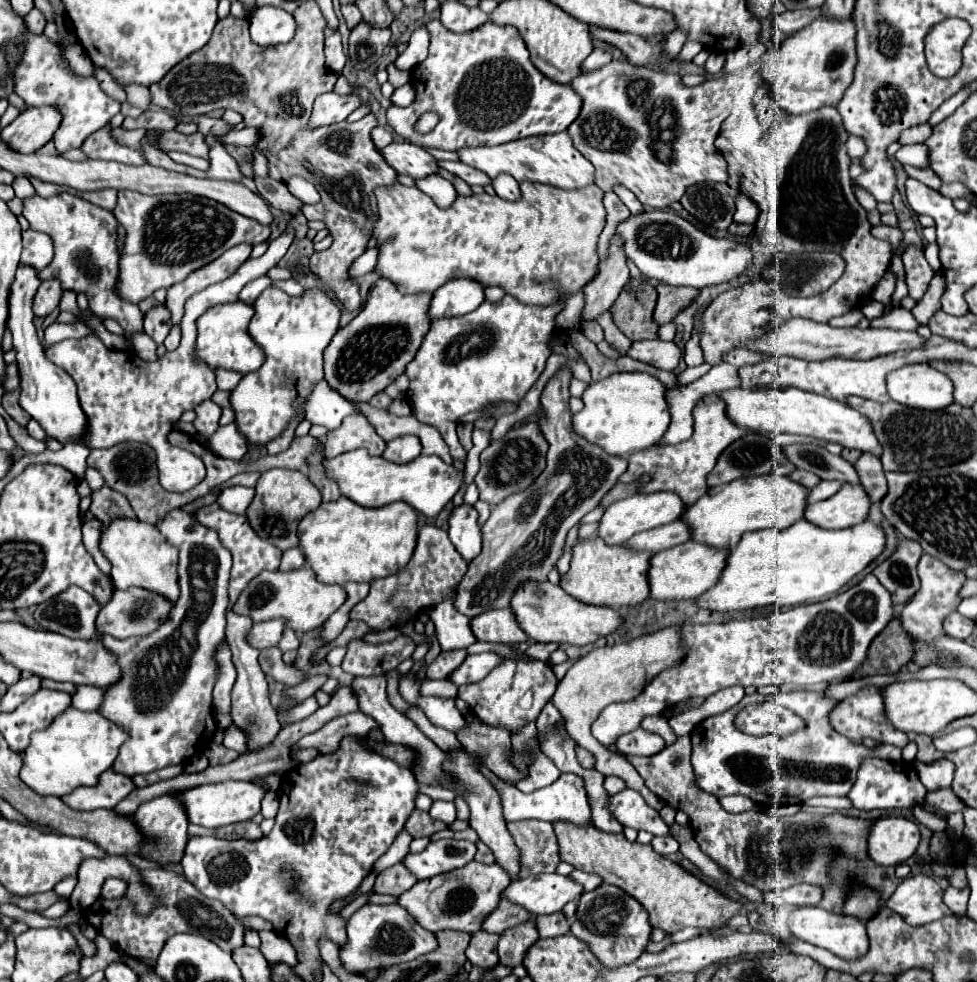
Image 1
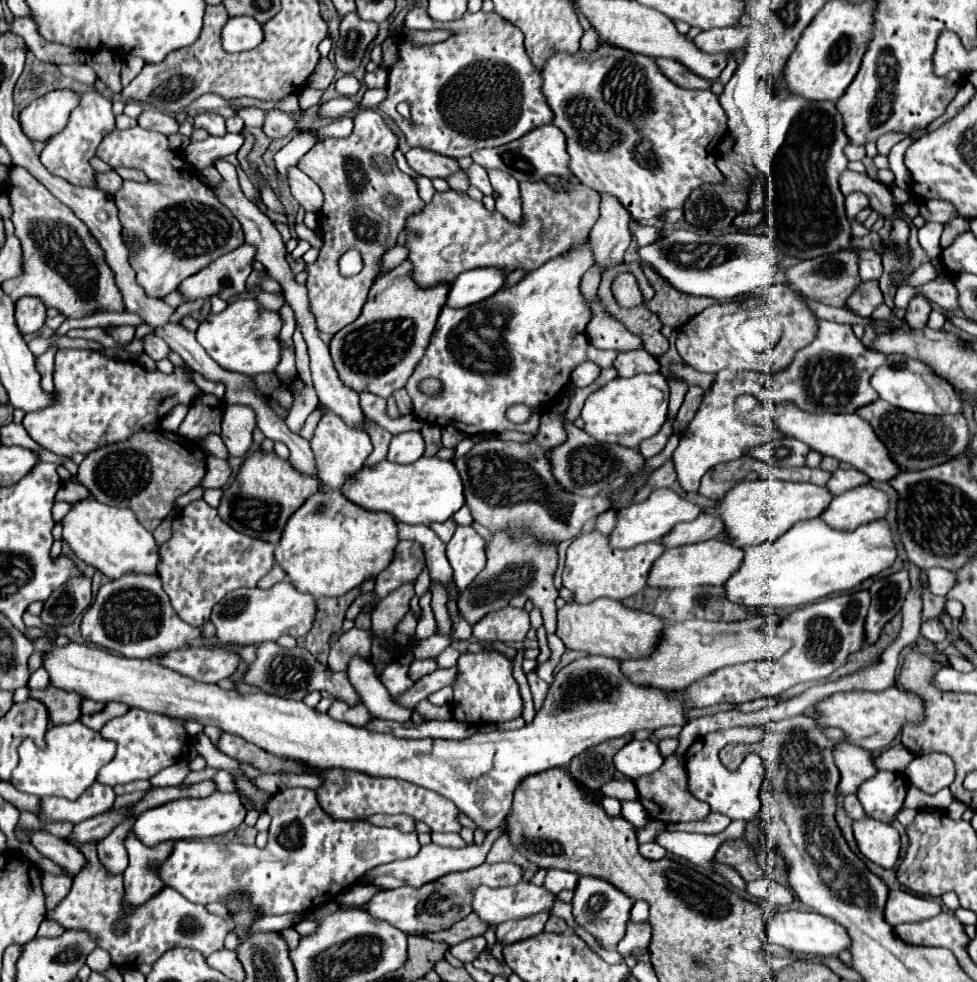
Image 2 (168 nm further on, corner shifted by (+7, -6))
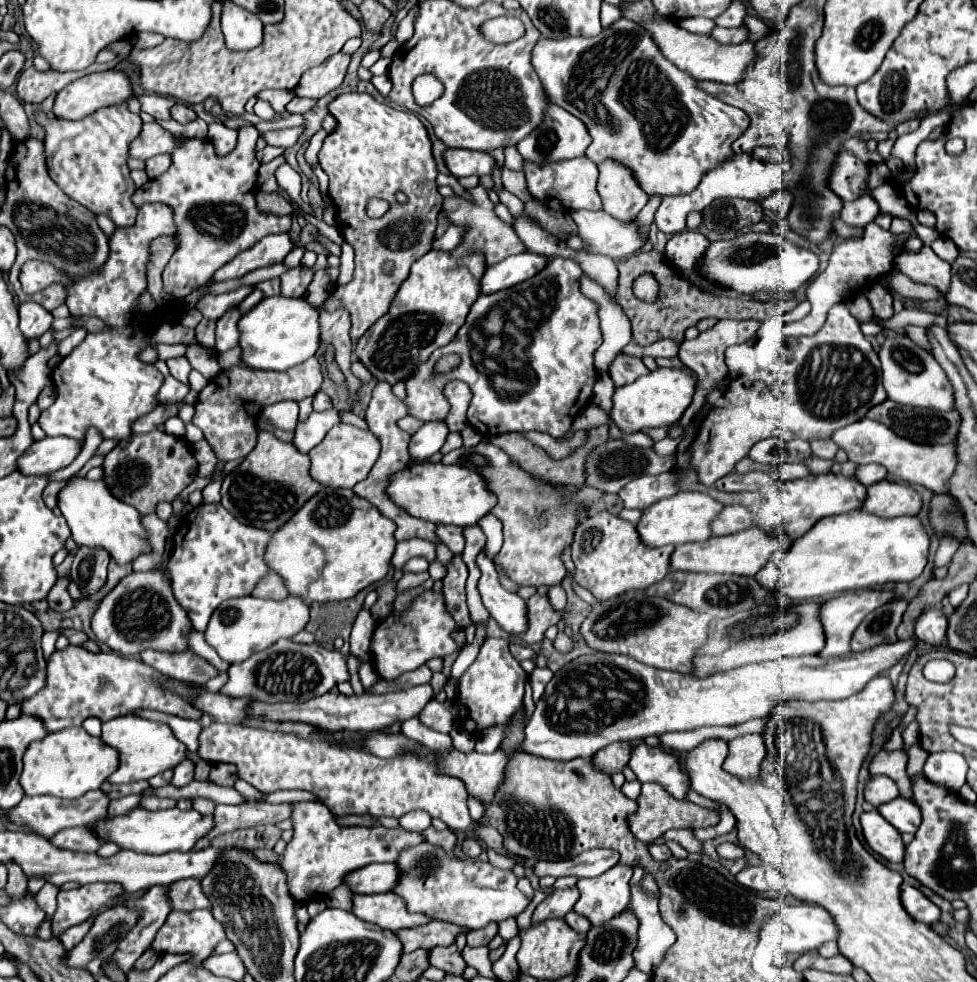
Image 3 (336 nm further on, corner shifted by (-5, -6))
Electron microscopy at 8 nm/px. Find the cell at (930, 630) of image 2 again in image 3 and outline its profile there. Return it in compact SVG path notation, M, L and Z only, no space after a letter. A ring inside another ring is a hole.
M930 608L916 618L914 636L930 646L940 646L946 640L946 628L948 628L946 616L940 610Z

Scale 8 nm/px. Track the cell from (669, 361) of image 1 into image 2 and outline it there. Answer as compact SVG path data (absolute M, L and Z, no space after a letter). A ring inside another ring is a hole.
M630 350L630 352L622 352L614 360L614 368L618 370L620 376L628 378L628 376L634 376L640 372L654 374L660 370L660 362L646 350Z

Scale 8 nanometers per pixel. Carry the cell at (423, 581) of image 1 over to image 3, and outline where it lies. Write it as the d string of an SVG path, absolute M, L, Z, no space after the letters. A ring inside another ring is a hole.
M416 556L404 564L404 572L426 572L428 570L428 560L422 556Z

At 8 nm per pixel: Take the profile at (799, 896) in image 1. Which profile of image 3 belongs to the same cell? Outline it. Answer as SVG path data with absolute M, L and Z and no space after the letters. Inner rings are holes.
M748 866L744 870L740 870L736 874L736 880L746 886L746 888L752 888L752 890L758 890L758 892L764 892L766 890L766 880L764 880L764 870L760 866Z

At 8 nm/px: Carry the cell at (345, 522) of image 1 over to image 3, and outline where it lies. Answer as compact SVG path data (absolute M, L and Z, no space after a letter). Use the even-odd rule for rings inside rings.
M322 488L284 526L272 532L264 560L284 580L292 596L320 604L348 600L388 574L396 548L394 530L392 520L352 490Z

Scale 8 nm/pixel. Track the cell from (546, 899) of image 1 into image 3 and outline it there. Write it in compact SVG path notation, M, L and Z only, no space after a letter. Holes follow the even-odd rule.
M430 842L404 848L396 858L396 866L400 874L390 892L406 902L408 912L426 914L432 920L474 930L484 928L488 922L502 922L510 916L518 916L530 904L530 900L516 888L518 878L512 872L500 870L490 862L472 862L470 858L448 854L444 848Z

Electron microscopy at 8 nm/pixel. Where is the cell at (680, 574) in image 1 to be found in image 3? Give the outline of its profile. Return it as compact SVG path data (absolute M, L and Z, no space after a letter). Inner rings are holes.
M752 526L748 530L728 534L728 536L716 536L700 544L682 544L672 554L672 568L684 570L684 572L710 572L710 574L744 574L754 576L774 552L782 550L786 552L792 544L792 536L788 534L766 534L762 528Z

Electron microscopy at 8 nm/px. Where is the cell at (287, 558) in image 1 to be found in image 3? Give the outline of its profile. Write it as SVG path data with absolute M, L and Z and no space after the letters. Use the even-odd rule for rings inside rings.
M270 572L264 578L260 578L260 584L256 584L252 590L252 596L254 598L268 598L268 600L286 600L290 594L284 588L282 580L274 572Z

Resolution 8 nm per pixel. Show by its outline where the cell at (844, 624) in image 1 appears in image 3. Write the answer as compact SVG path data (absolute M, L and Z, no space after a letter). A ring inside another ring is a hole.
M860 590L844 592L824 602L820 610L820 620L826 630L826 646L820 656L830 658L850 652L850 638L856 626L872 610L888 604L892 598L896 598L896 594L888 590Z

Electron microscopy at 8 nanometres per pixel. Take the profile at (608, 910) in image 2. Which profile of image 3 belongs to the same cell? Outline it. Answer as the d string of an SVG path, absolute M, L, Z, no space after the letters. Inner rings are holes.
M616 864L598 878L580 878L580 900L574 910L586 916L592 926L602 924L602 920L610 920L620 914L630 904L630 878L632 868L624 864Z

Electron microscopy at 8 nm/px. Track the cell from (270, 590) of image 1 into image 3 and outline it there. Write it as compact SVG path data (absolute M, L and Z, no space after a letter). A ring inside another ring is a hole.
M244 596L220 604L220 608L216 608L216 612L212 614L204 636L208 646L212 646L224 662L240 664L254 652L272 646L276 640L292 638L296 632L300 632L306 626L308 618L310 618L308 606L300 598L290 596L288 600L276 602L276 600L260 600L254 596Z

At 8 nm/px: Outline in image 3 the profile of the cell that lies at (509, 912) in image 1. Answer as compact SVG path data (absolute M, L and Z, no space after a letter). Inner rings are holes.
M432 920L424 926L400 930L400 932L396 932L396 936L402 942L402 952L412 952L418 948L430 950L434 946L452 944L460 932L468 932L468 930L456 928L456 924L444 924L444 922Z

